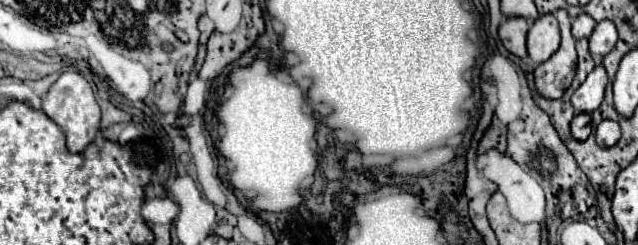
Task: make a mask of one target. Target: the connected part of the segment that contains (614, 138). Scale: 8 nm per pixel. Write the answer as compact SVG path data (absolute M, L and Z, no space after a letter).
M602 120L596 128L596 142L602 146L602 148L608 148L608 146L614 146L616 142L620 140L620 126L618 122L614 120Z

